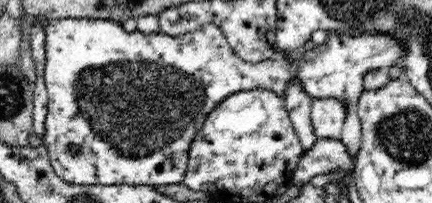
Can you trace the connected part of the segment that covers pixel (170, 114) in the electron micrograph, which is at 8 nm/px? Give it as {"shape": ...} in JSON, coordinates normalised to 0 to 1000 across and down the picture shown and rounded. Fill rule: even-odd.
{"shape":[[[146,89],[139,99],[118,99],[102,123],[104,133],[104,330],[102,330],[102,404],[111,453],[111,552],[104,581],[104,650],[95,670],[97,709],[111,734],[118,813],[125,823],[127,852],[150,887],[169,906],[185,911],[306,911],[329,916],[345,911],[382,916],[398,906],[424,901],[424,877],[431,857],[431,833],[438,803],[438,729],[447,704],[449,665],[477,591],[479,562],[507,507],[514,502],[532,463],[549,458],[558,443],[616,438],[639,453],[648,473],[660,468],[664,414],[671,399],[694,399],[708,458],[725,488],[741,483],[780,483],[794,512],[803,512],[803,567],[799,606],[789,635],[789,675],[785,680],[801,724],[803,754],[822,783],[833,744],[836,709],[836,601],[829,586],[829,483],[840,458],[840,374],[863,345],[896,340],[928,305],[928,276],[935,261],[935,232],[912,192],[910,177],[896,167],[854,167],[782,158],[762,163],[757,197],[741,227],[729,227],[722,246],[701,266],[697,291],[667,296],[657,271],[639,261],[620,296],[606,305],[569,305],[553,276],[546,276],[519,177],[512,138],[498,118],[481,108],[463,128],[449,158],[417,167],[417,177],[389,177],[387,167],[347,163],[333,167],[319,148],[294,158],[282,113],[259,99],[211,94],[211,89]],[[167,719],[181,719],[183,744],[171,744]]]}

